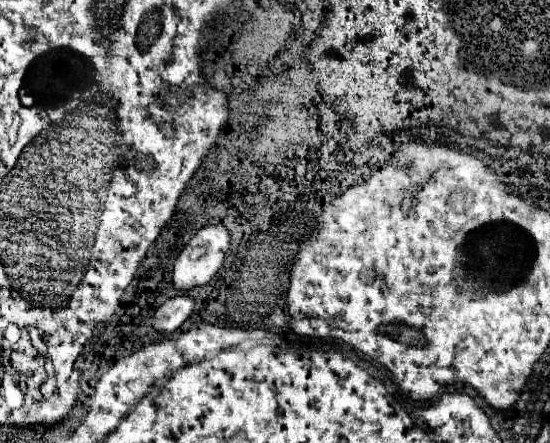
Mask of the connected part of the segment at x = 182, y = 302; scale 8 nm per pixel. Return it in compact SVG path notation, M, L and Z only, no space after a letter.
M188 296L170 298L154 312L152 328L156 328L158 332L174 332L192 314L192 308L194 308L194 300Z

